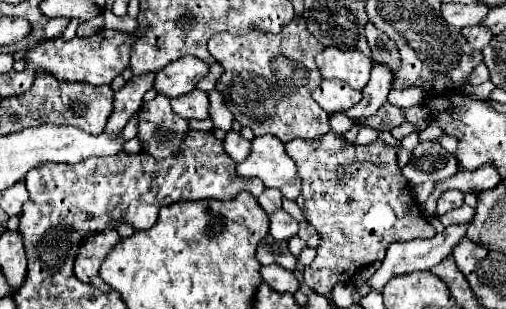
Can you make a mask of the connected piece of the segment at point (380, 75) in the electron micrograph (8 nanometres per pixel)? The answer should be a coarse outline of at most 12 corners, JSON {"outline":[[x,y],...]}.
{"outline":[[374,65],[362,101],[342,113],[366,119],[386,103],[394,75]]}

